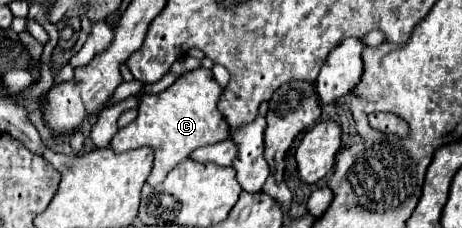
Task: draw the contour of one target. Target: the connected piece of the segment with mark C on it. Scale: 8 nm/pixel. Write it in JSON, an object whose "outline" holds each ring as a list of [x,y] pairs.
{"outline":[[[195,69],[183,73],[163,93],[143,95],[139,99],[137,119],[131,121],[127,127],[119,129],[119,133],[111,139],[111,149],[123,153],[137,147],[151,147],[155,153],[155,165],[151,175],[147,177],[147,183],[159,185],[167,177],[167,173],[175,169],[181,161],[189,159],[195,149],[209,143],[219,143],[229,135],[229,127],[217,111],[217,99],[221,91],[223,89],[215,83],[209,69]]]}

